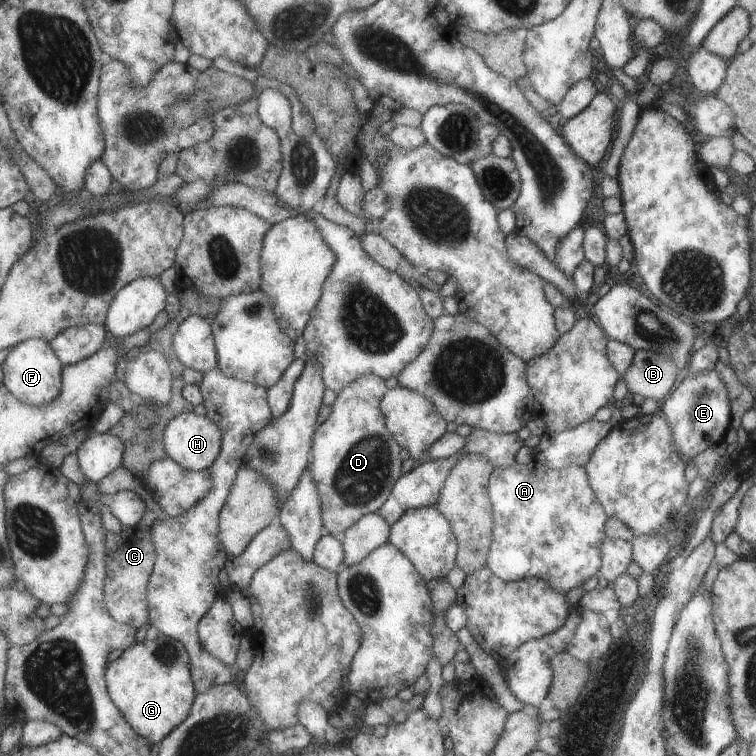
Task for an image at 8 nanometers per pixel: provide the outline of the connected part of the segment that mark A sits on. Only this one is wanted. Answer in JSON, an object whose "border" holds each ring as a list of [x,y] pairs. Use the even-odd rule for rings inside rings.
{"border":[[[533,458],[527,464],[516,462],[509,468],[496,467],[489,486],[495,522],[494,540],[487,564],[494,574],[505,582],[541,578],[559,594],[581,586],[593,575],[599,576],[599,546],[606,537],[604,524],[608,516],[591,490],[583,467],[552,469]]]}

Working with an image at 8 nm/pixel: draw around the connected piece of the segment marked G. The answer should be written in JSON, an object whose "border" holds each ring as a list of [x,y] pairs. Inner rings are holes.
{"border":[[[160,633],[149,634],[107,666],[111,700],[127,722],[147,740],[159,746],[167,734],[181,726],[193,708],[197,690],[191,676],[191,658],[183,642]]]}

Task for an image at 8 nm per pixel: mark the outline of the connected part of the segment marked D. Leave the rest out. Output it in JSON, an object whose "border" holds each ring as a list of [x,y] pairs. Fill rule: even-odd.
{"border":[[[365,374],[357,378],[343,390],[332,405],[332,414],[318,426],[313,442],[313,459],[309,462],[317,488],[321,492],[321,508],[323,508],[323,526],[333,536],[343,534],[358,524],[367,514],[378,513],[394,492],[397,481],[404,475],[402,444],[387,428],[387,418],[381,410],[383,396],[389,392],[387,382],[375,374]]]}

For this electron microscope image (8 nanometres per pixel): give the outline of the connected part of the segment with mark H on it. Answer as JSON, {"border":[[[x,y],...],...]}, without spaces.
{"border":[[[194,411],[182,413],[171,420],[164,430],[161,445],[167,456],[173,458],[177,464],[187,470],[199,472],[211,468],[213,462],[219,458],[222,441],[223,430],[219,428],[219,424],[207,418],[207,415],[198,415]]]}

